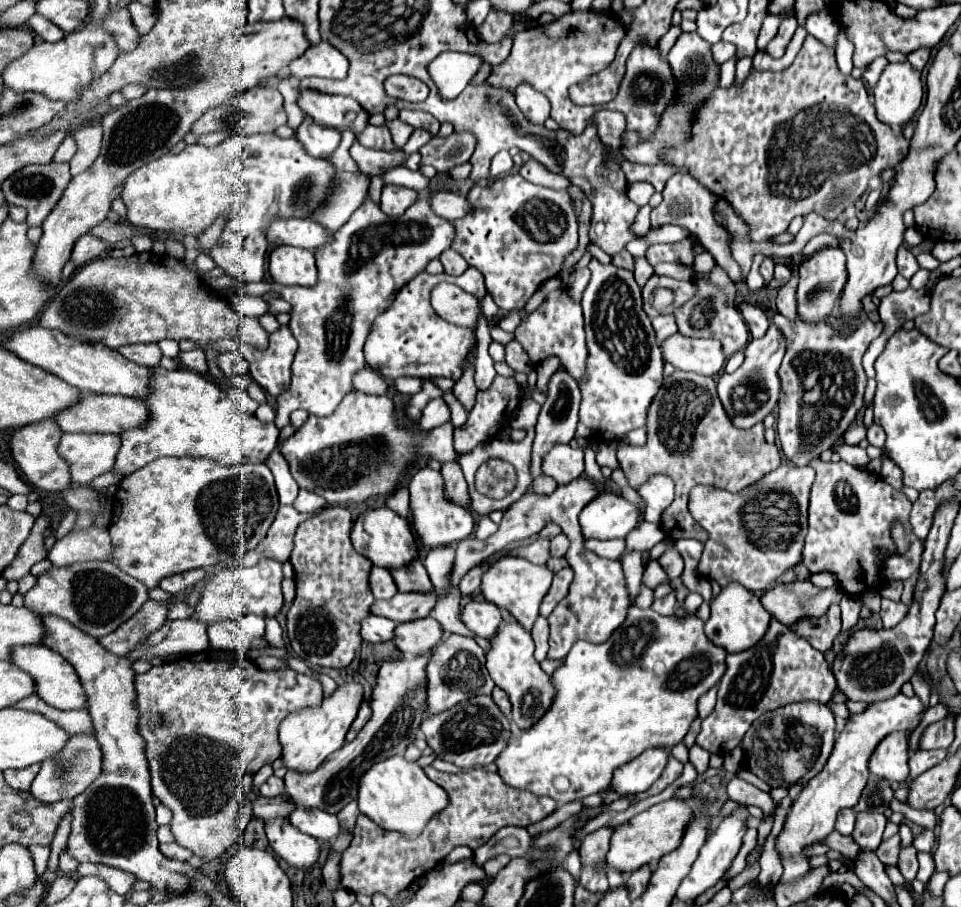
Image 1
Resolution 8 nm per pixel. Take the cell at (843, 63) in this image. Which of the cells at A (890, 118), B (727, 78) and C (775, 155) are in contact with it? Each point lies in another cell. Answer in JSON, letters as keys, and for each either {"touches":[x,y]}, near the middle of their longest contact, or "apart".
{"A":"apart","B":"apart","C":{"touches":[837,65]}}

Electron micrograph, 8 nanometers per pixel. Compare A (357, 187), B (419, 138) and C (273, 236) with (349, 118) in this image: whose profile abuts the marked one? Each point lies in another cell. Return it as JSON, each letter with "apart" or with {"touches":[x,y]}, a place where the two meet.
{"A":"apart","B":"apart","C":"apart"}

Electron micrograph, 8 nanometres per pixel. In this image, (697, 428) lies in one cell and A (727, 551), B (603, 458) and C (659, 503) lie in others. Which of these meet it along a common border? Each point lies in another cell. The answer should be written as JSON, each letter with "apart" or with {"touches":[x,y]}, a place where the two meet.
{"A":{"touches":[720,489]},"B":{"touches":[616,456]},"C":{"touches":[673,490]}}

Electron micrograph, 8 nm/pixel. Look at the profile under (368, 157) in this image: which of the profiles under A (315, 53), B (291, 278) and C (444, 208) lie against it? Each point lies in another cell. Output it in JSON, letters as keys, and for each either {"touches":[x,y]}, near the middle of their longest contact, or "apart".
{"A":"apart","B":"apart","C":"apart"}

